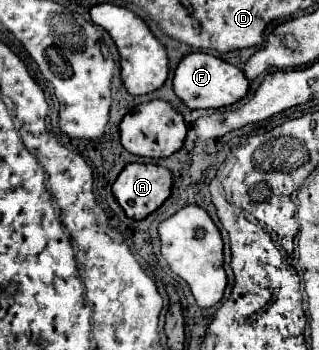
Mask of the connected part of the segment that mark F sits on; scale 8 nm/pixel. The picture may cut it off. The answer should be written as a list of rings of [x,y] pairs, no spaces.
[[[190,53],[190,55],[186,55],[180,61],[172,83],[174,83],[174,93],[190,109],[228,107],[228,105],[240,101],[248,93],[248,79],[238,67],[234,67],[234,65],[214,57],[214,55],[206,55],[206,53]]]

